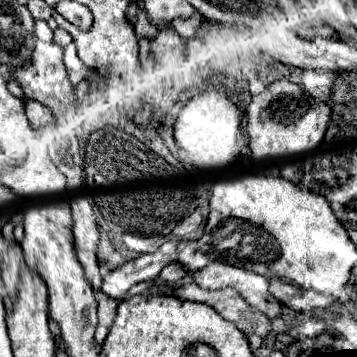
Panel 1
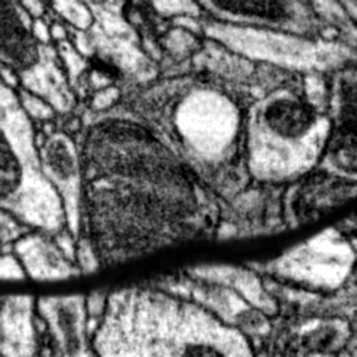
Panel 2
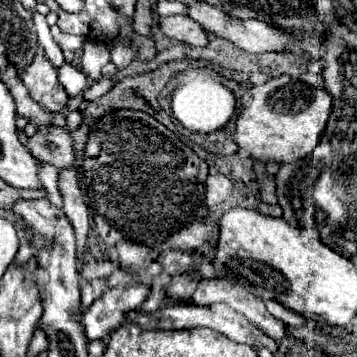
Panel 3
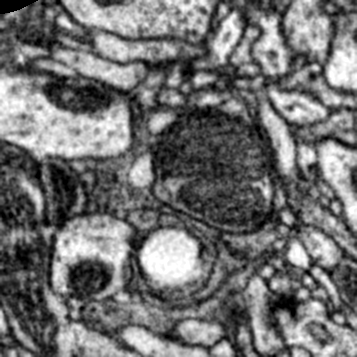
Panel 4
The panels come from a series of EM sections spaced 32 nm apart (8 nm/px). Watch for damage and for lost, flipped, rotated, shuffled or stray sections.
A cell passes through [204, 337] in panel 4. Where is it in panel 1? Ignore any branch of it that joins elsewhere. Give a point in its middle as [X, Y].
[167, 45]

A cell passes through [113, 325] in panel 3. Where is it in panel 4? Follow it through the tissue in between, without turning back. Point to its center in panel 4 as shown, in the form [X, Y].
[219, 42]

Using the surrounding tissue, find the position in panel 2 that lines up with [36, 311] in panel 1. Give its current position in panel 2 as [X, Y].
[21, 307]

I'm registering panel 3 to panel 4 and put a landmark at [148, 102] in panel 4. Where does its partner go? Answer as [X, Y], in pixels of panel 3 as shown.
[199, 256]

